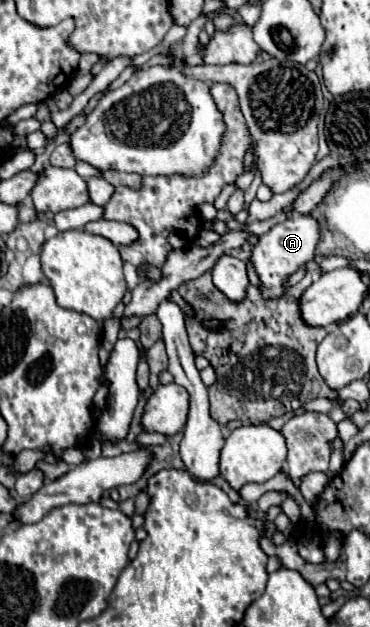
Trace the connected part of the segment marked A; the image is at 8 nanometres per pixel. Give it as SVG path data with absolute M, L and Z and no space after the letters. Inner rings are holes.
M292 215L286 221L274 225L268 233L258 237L258 243L252 247L250 263L260 279L260 293L264 299L278 299L286 293L286 281L292 273L296 273L302 265L314 259L314 249L320 237L318 223L308 215Z

